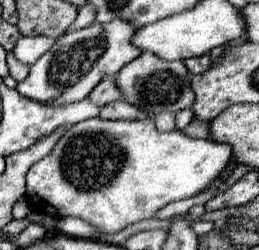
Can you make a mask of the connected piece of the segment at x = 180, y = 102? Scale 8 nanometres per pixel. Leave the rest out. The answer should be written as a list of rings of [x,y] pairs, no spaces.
[[[143,51],[133,63],[125,65],[119,73],[113,75],[117,81],[117,87],[121,89],[121,95],[127,103],[137,105],[139,109],[145,109],[149,117],[161,113],[161,111],[181,111],[185,107],[191,107],[195,101],[195,93],[191,89],[191,81],[187,77],[187,67],[183,61],[165,61],[149,51]]]

